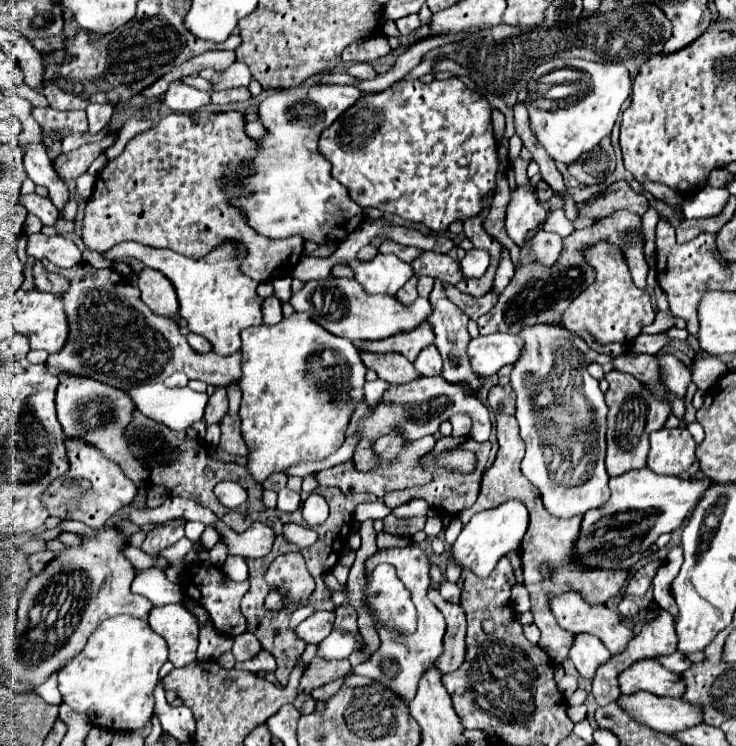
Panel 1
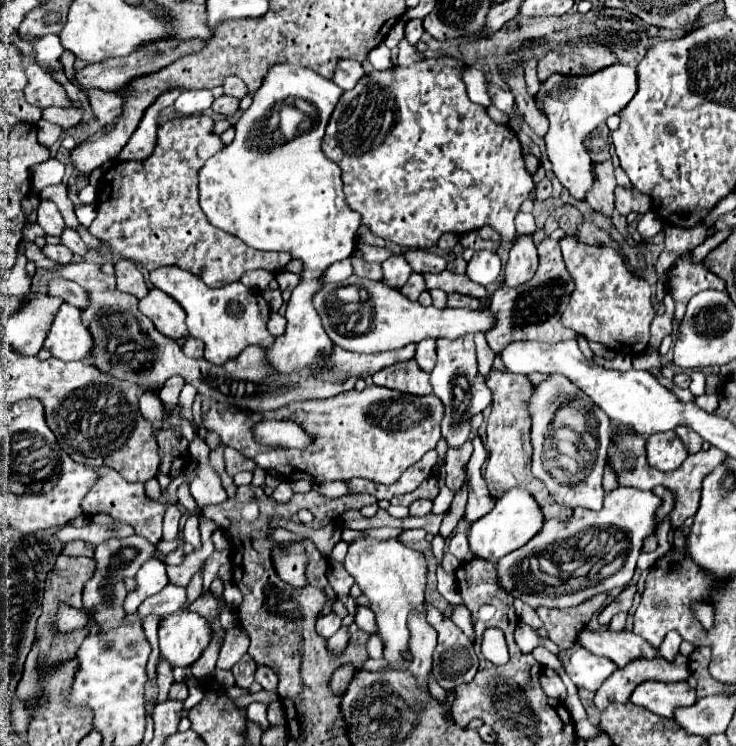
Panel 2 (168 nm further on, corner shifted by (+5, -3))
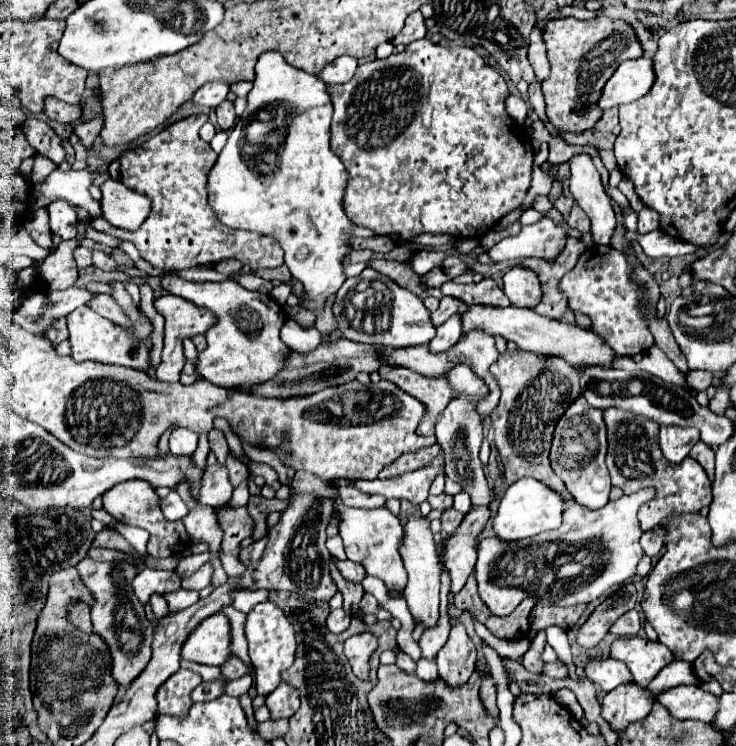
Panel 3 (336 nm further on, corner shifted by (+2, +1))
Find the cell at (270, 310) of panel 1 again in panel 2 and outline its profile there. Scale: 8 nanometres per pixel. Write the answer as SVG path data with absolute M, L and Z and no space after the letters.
M278 313L270 315L270 319L268 319L268 331L272 335L280 335L284 331L284 325L286 325L286 319L282 315L278 315Z

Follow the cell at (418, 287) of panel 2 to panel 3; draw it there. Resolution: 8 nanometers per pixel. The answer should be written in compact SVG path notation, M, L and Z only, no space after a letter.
M439 267L439 273L433 269L433 271L429 271L427 275L423 275L421 279L423 279L423 283L425 283L425 285L429 285L429 287L441 287L441 283L451 281L451 277L449 277L449 275L445 275L445 273L441 271L441 267Z

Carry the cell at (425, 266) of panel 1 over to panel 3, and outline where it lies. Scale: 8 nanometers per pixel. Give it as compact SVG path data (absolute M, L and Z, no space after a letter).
M483 279L471 285L457 285L453 281L441 287L441 293L447 297L461 299L467 307L471 305L491 305L491 307L507 307L509 299L503 289L493 279Z

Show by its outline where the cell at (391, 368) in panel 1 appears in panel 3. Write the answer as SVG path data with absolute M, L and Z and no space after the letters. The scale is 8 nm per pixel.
M383 365L383 367L379 367L379 375L381 375L381 379L395 383L399 389L413 395L417 401L421 401L425 405L425 417L421 419L421 423L417 427L421 435L435 433L435 423L441 417L441 411L445 411L447 403L457 397L453 387L449 387L447 379L427 379L405 367Z

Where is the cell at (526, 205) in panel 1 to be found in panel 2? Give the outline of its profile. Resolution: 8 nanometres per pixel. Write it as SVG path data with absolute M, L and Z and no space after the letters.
M516 235L514 245L510 249L510 257L504 271L504 283L508 287L516 287L526 283L536 271L538 265L538 253L536 245L532 241L532 235Z

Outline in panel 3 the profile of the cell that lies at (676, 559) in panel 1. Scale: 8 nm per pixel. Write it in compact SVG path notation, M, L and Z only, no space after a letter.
M675 659L673 663L669 663L669 667L665 667L661 671L661 675L657 675L649 683L647 691L655 699L657 695L661 695L661 691L669 691L669 689L679 687L679 685L699 685L699 679L697 679L697 675L693 675L693 665L691 663Z

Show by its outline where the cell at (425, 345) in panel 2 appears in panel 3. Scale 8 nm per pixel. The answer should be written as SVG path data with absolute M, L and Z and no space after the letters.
M457 311L441 327L437 327L437 335L429 341L429 347L433 353L447 351L461 339L461 333L463 333L461 331L461 315L463 315L463 311Z

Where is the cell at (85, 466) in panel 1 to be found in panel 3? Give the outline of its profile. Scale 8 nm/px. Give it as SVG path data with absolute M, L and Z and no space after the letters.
M125 481L125 483L119 483L117 487L109 489L103 495L103 509L107 513L111 513L113 517L121 519L125 525L147 529L151 533L151 539L147 543L147 553L153 555L153 557L177 555L183 549L187 549L189 543L191 543L189 533L185 531L181 521L167 521L165 519L163 511L161 511L161 499L155 495L153 487L145 481Z

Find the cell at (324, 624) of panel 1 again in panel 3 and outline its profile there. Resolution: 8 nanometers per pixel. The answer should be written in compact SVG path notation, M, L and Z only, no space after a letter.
M335 609L327 617L327 629L331 633L343 633L349 627L349 621L351 621L351 615L347 615L343 609Z

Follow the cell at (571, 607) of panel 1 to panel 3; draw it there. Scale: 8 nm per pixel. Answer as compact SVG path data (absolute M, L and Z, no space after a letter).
M619 637L611 647L611 657L625 661L635 677L635 683L647 687L653 677L667 667L675 657L661 643L653 643L647 637Z

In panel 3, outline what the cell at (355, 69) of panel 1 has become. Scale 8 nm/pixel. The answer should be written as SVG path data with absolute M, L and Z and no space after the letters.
M343 55L315 75L321 77L321 81L327 85L335 85L335 83L347 83L355 75L355 69L357 69L357 61L353 57Z

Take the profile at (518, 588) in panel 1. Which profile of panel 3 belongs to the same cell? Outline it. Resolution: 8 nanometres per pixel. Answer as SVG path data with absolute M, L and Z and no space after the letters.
M551 625L551 627L545 629L545 633L547 633L547 643L567 663L569 677L579 680L580 677L577 675L576 667L572 661L571 647L569 647L569 641L567 641L567 631L559 625Z

